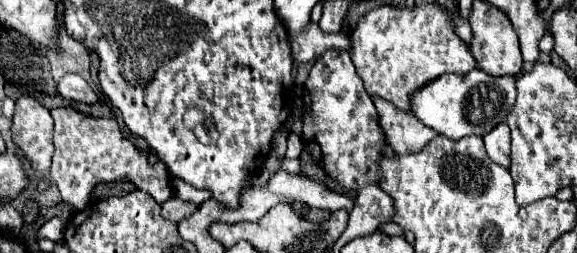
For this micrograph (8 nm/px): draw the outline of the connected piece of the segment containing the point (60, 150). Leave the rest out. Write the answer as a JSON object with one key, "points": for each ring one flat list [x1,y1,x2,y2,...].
{"points":[[72,107,52,109,54,117,54,155,50,167,50,179,58,187,62,201,82,211,88,205,90,193,98,183,132,183,136,189,152,195,158,203,164,203,172,197,172,175,164,167,164,161,158,159,154,165,148,163,148,157,154,149,140,151,130,139,126,139,116,123,116,119,96,119,74,111]]}

